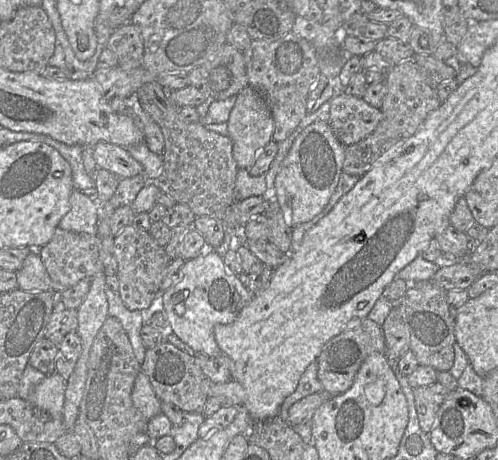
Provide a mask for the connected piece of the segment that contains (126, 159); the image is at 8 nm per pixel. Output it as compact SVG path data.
M99 142L93 147L93 157L98 168L108 170L119 178L143 174L143 166L131 156L125 147Z

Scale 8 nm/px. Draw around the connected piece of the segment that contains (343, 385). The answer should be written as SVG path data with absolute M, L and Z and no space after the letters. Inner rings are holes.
M368 318L352 319L341 333L324 344L315 360L318 366L318 379L322 384L323 391L330 395L346 392L352 386L364 360L374 352L385 354L386 350L381 326Z

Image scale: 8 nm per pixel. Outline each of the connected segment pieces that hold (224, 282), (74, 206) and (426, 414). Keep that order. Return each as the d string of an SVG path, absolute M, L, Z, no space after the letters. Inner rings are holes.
M207 247L197 257L185 262L178 281L162 294L161 299L170 331L193 349L193 351L211 357L218 357L222 354L222 351L214 338L213 330L215 325L232 323L241 310L251 302L253 295L243 285L238 276L226 270L223 257L212 247Z
M74 189L70 195L70 210L63 216L58 228L76 232L96 235L99 222L99 203L89 196Z
M438 381L414 389L415 406L422 431L429 434L439 408L451 393L452 390Z

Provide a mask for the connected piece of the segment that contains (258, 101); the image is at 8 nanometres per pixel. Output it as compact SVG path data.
M247 85L236 96L228 121L228 137L232 142L233 158L239 169L249 169L259 152L273 140L274 121L265 99Z

